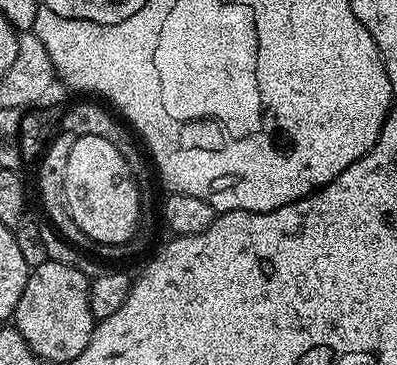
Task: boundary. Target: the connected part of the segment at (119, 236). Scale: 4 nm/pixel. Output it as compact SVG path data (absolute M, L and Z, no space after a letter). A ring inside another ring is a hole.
M84 136L75 138L72 152L68 152L68 176L63 180L66 193L67 212L76 222L80 231L91 243L99 242L102 246L122 246L138 230L138 213L142 210L142 202L138 199L140 187L134 180L134 173L124 160L121 150L117 146L108 144L100 136Z

